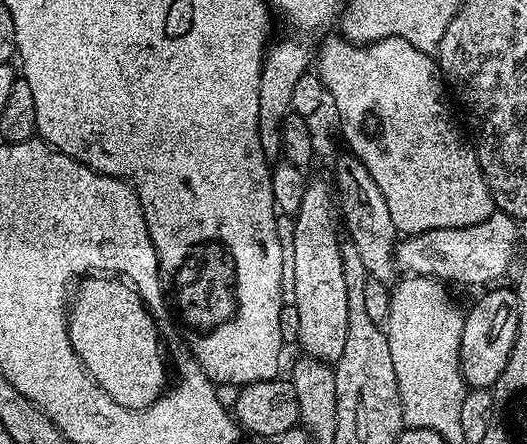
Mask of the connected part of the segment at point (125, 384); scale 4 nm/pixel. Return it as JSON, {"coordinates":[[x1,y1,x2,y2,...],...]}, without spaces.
{"coordinates":[[114,276,83,277,68,302,66,328,86,375,116,404,129,410,152,405,168,384,162,338,146,306,133,286]]}

